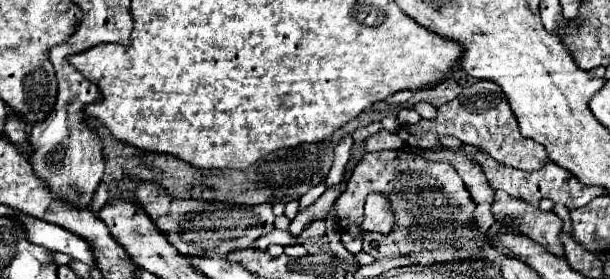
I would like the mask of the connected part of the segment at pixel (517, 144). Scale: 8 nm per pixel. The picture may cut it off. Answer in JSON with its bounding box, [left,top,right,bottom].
[398,81,548,171]

